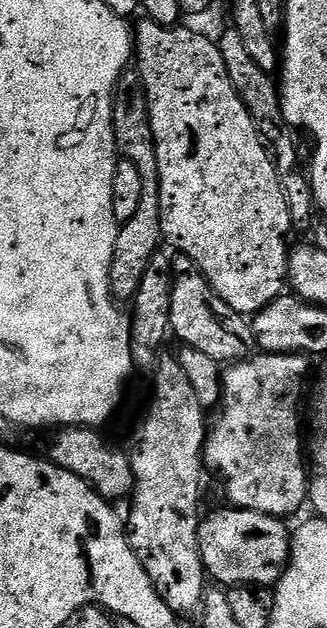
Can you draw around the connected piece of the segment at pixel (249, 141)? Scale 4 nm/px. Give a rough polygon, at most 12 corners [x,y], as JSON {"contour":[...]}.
{"contour":[[135,27],[161,234],[231,309],[281,298],[289,210],[216,42]]}

